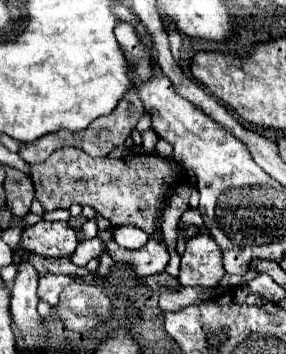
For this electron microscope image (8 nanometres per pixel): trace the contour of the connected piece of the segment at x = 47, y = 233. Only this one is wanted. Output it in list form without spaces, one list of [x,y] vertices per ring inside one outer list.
[[[39,221],[23,231],[21,245],[43,257],[71,257],[79,245],[77,233],[65,221]]]

